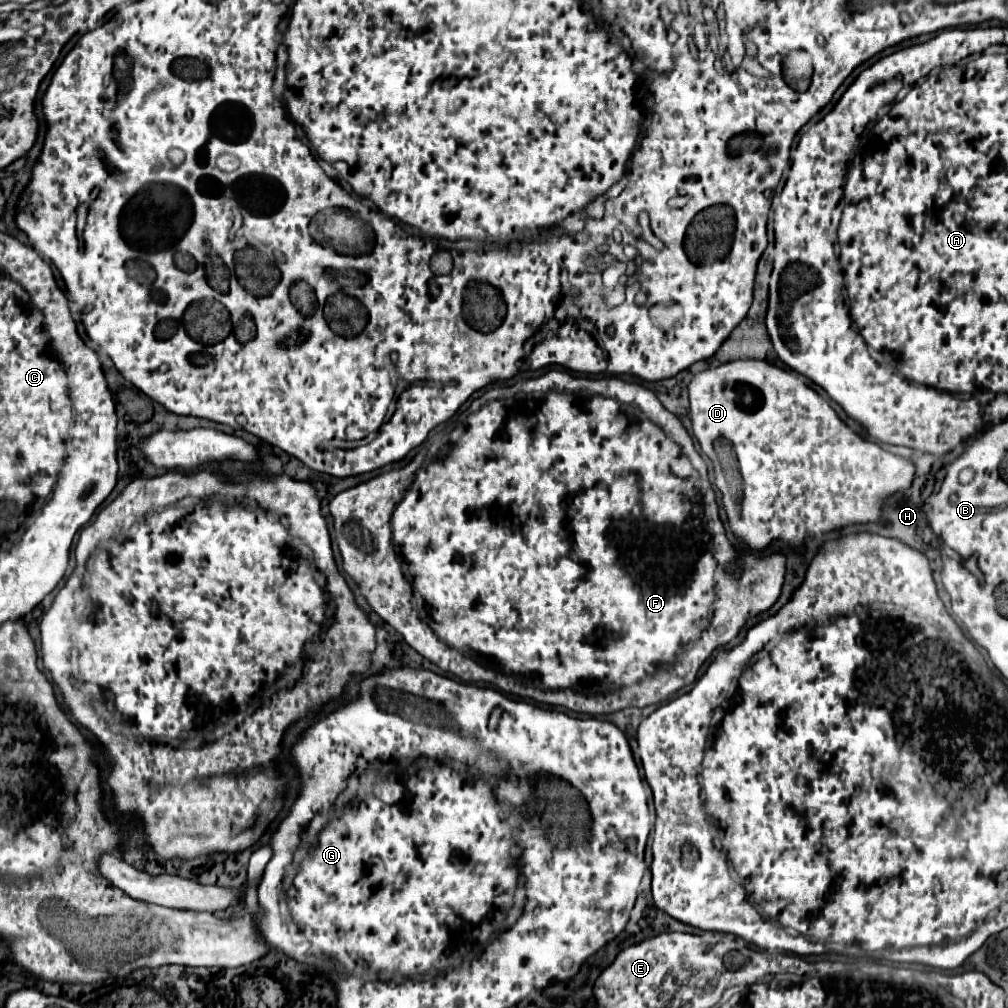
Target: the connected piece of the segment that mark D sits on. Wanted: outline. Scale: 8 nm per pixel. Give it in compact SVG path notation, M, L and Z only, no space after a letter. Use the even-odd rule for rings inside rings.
M734 360L734 362L726 362L722 366L716 366L712 370L702 370L698 372L690 386L690 418L692 418L692 432L700 442L702 452L714 462L714 474L716 474L716 486L722 492L722 502L732 526L732 532L742 538L752 550L764 550L772 540L782 540L786 544L790 544L794 550L800 550L804 546L804 542L816 534L834 530L834 528L842 528L846 524L858 524L858 522L876 522L880 520L880 506L884 502L886 496L898 492L898 490L906 490L912 482L914 476L914 466L910 460L904 460L900 456L894 456L886 450L882 450L878 444L874 442L866 442L862 440L858 434L854 434L832 410L832 406L828 404L828 400L824 400L812 386L808 386L802 378L798 378L792 372L786 372L778 366L772 366L768 362L762 360Z

